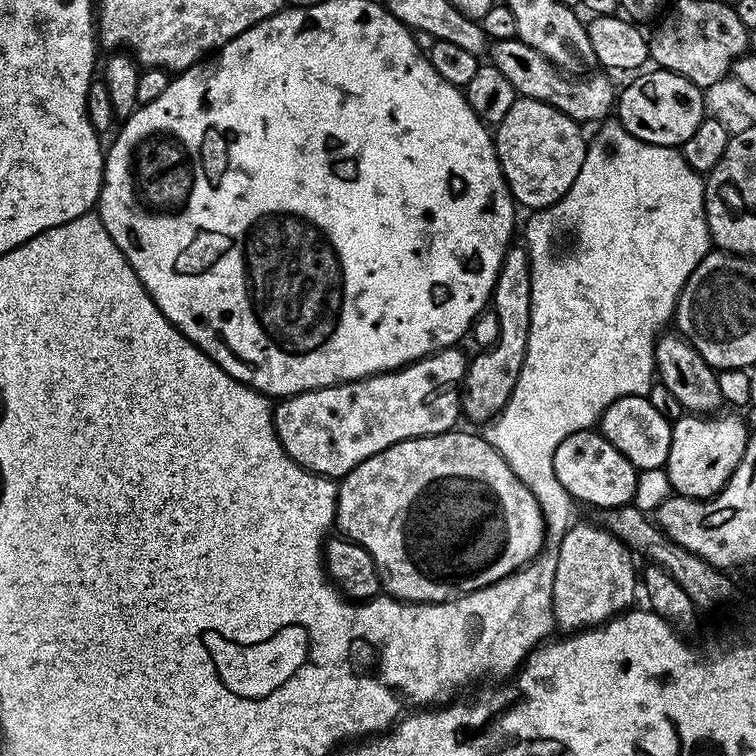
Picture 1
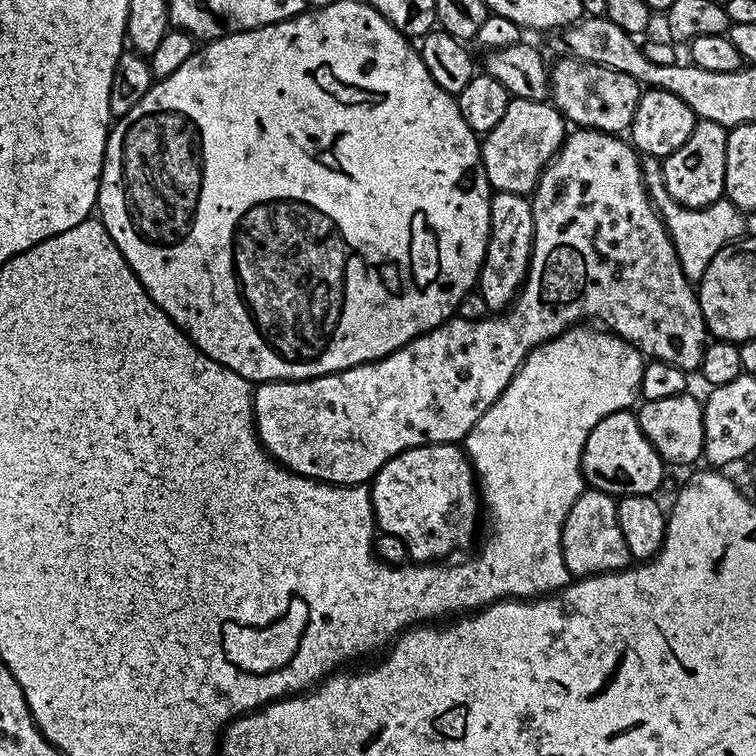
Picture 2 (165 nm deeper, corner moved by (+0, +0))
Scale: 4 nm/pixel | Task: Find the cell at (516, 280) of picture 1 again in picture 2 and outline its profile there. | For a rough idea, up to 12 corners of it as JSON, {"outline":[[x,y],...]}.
{"outline":[[493,191],[478,290],[512,307],[536,239],[531,199]]}

